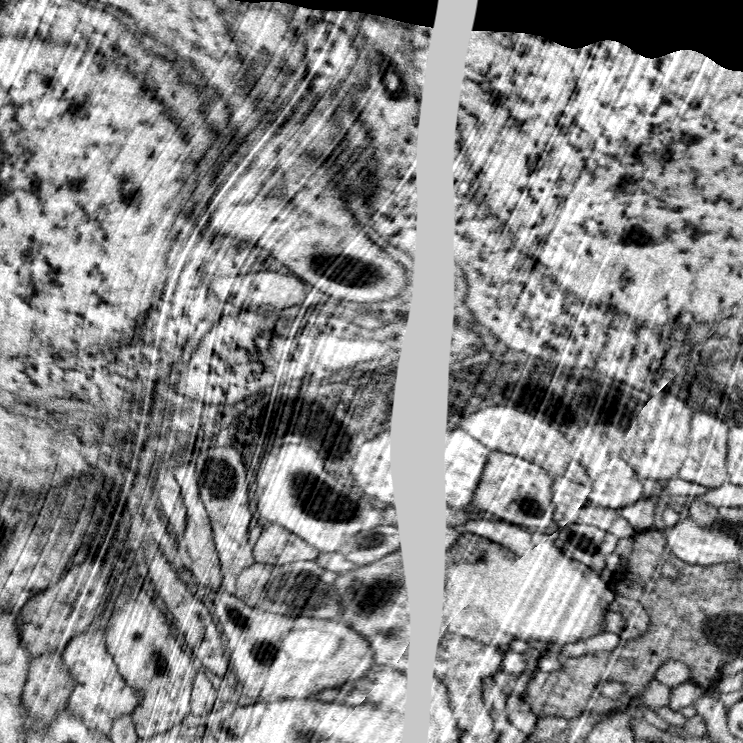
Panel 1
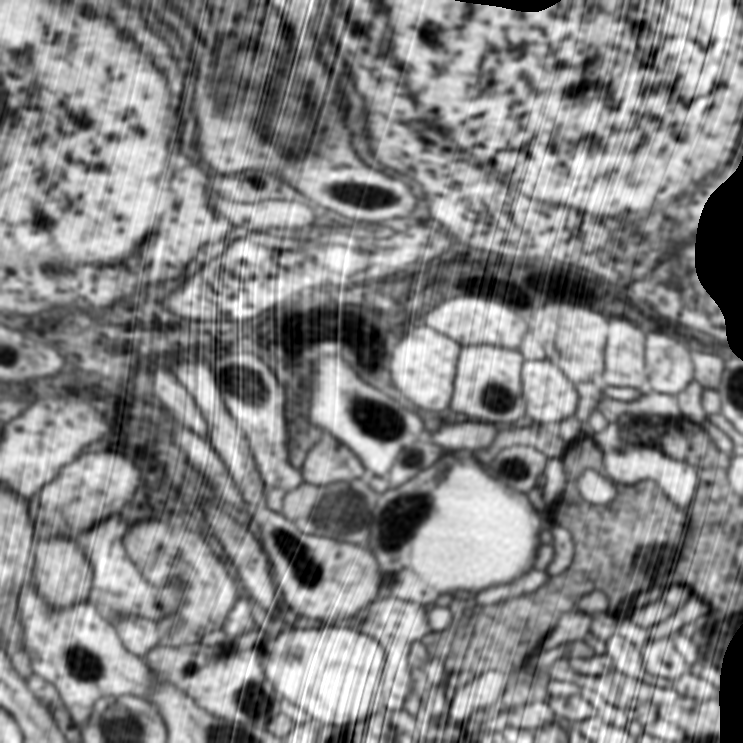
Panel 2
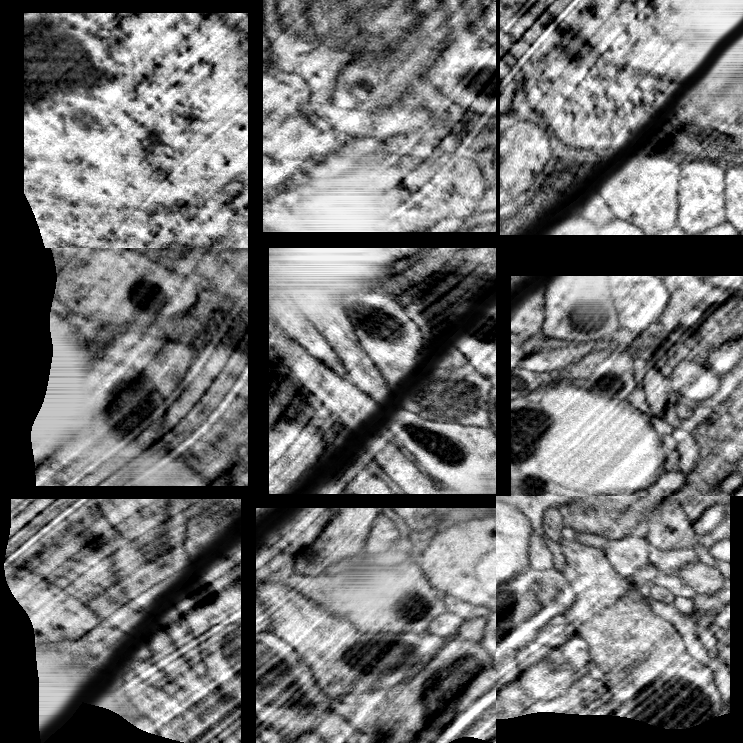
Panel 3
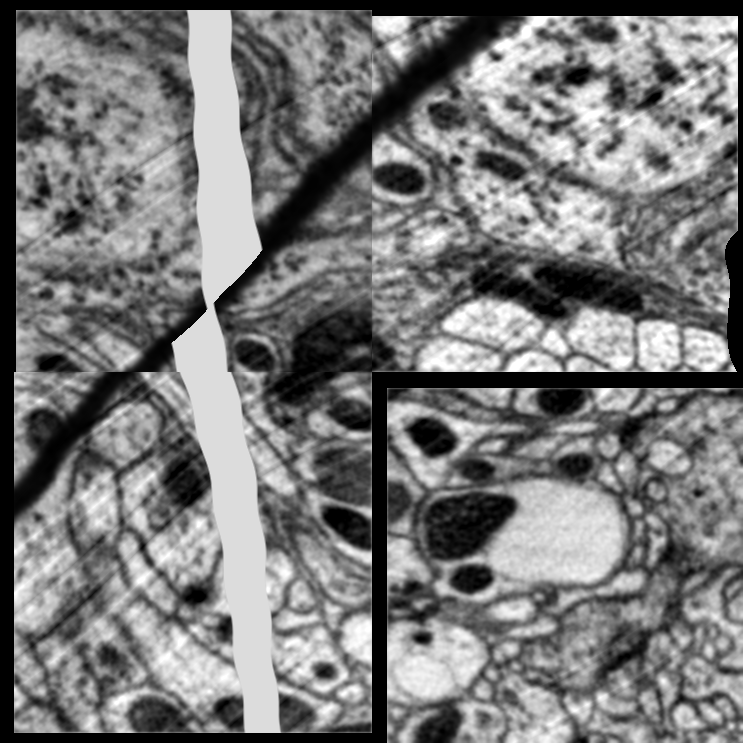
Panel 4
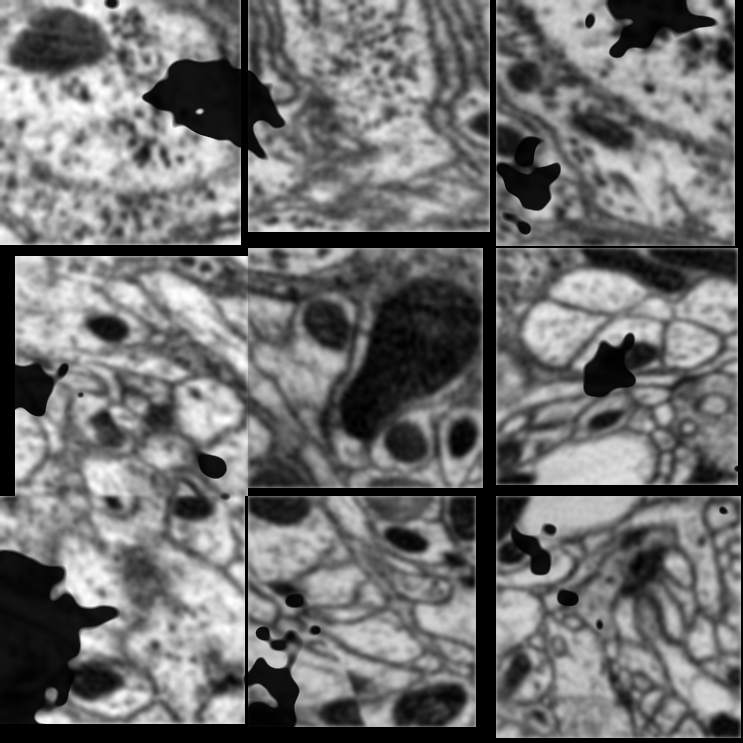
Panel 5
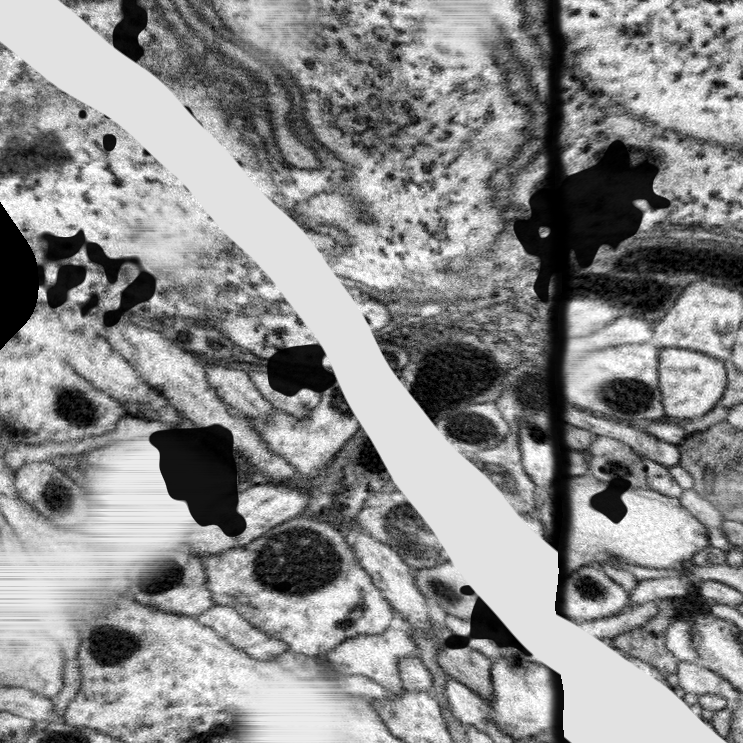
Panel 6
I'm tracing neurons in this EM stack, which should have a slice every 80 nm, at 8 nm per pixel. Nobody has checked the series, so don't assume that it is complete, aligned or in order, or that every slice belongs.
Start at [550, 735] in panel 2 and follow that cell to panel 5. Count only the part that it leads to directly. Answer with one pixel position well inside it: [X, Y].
[637, 659]

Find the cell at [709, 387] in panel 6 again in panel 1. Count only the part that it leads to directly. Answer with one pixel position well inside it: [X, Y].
[609, 481]

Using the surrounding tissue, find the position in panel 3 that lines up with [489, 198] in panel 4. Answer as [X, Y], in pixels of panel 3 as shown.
[565, 92]

